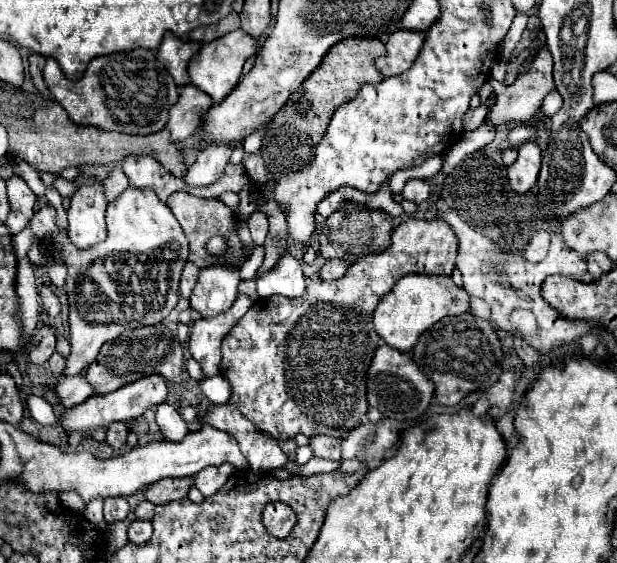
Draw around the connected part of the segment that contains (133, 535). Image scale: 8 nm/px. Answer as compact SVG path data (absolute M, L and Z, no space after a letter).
M134 520L128 528L128 540L134 544L146 544L152 536L152 524L146 520Z

